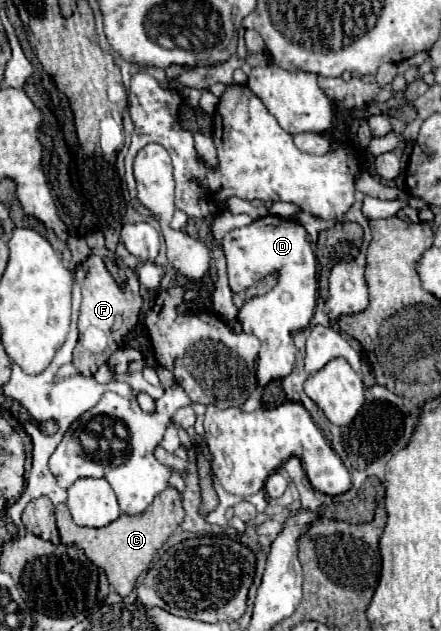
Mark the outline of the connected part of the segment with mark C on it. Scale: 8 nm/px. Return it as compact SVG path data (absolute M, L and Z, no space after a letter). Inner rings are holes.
M166 488L164 492L160 492L160 496L156 496L156 500L142 514L136 516L122 514L118 520L114 520L104 528L76 526L72 522L66 504L56 506L56 524L60 532L60 542L80 546L88 556L88 560L92 560L96 566L104 570L112 590L118 592L120 596L128 596L134 590L138 576L142 572L148 572L152 558L162 548L162 544L172 536L172 532L182 524L182 520L184 520L184 508L180 494L174 488Z

